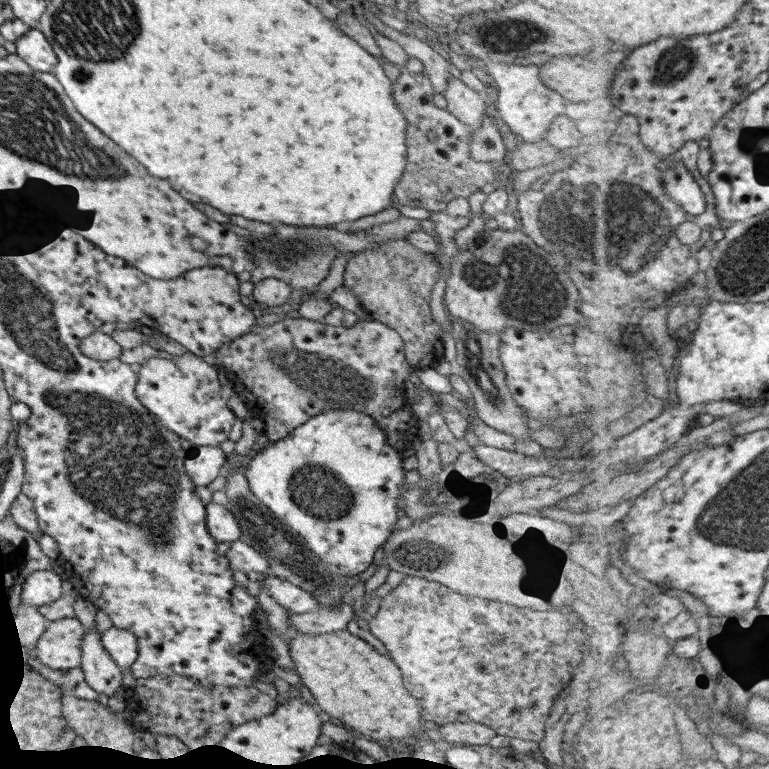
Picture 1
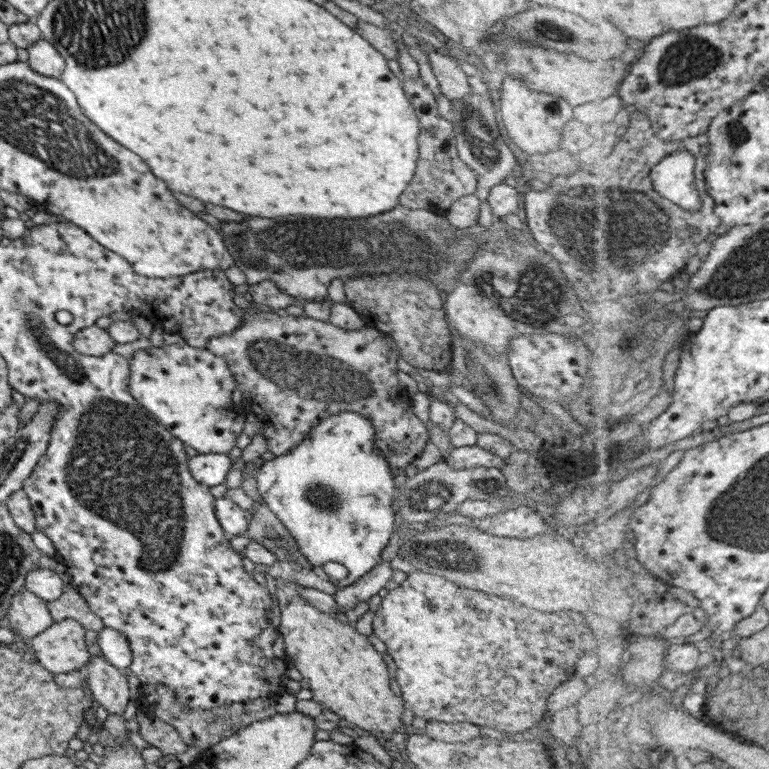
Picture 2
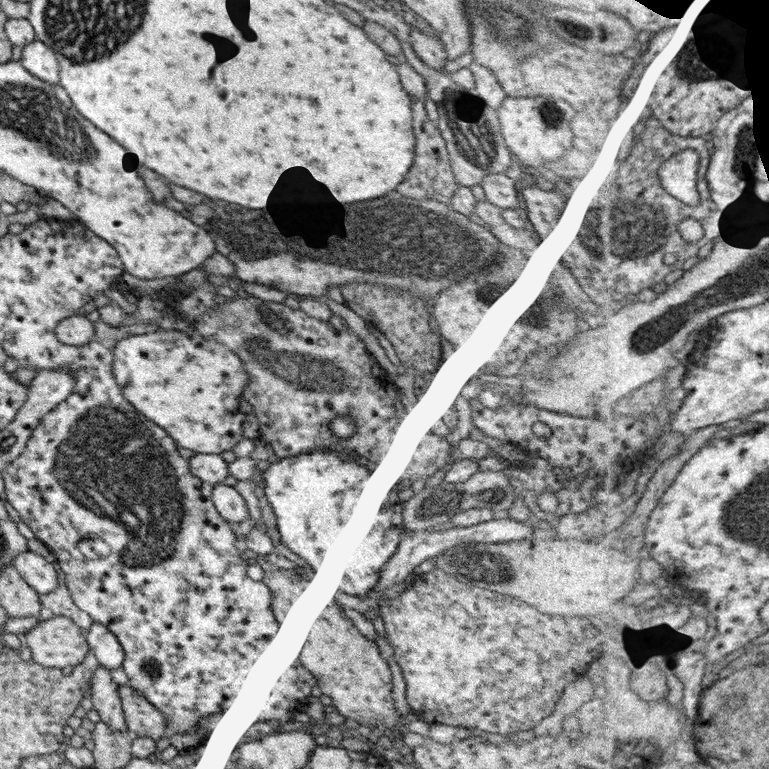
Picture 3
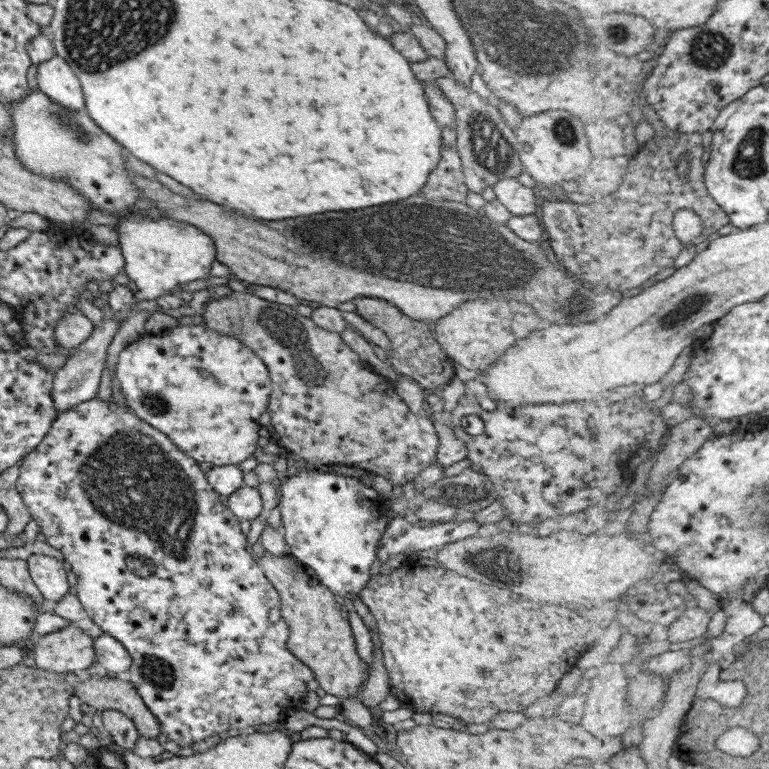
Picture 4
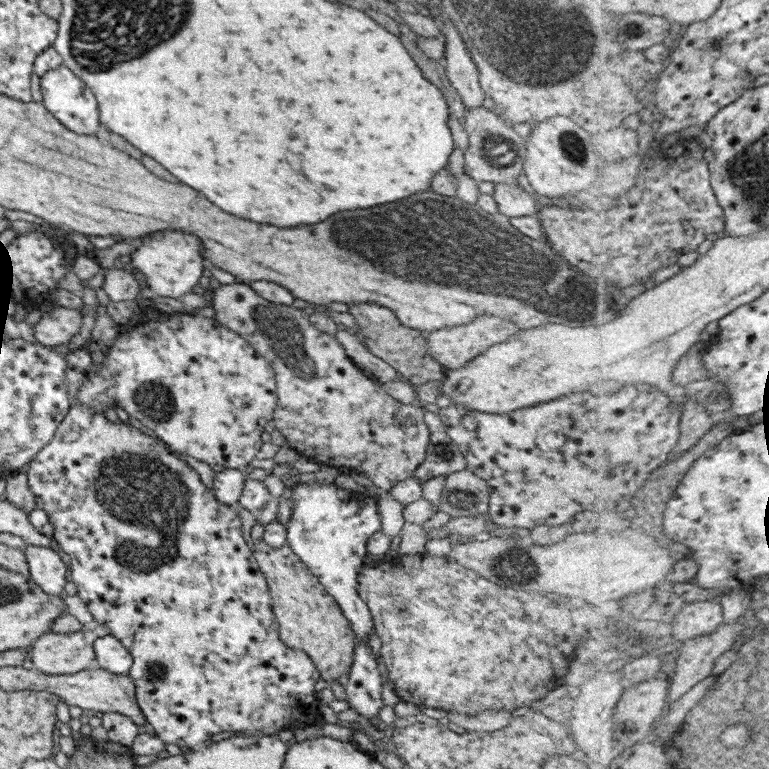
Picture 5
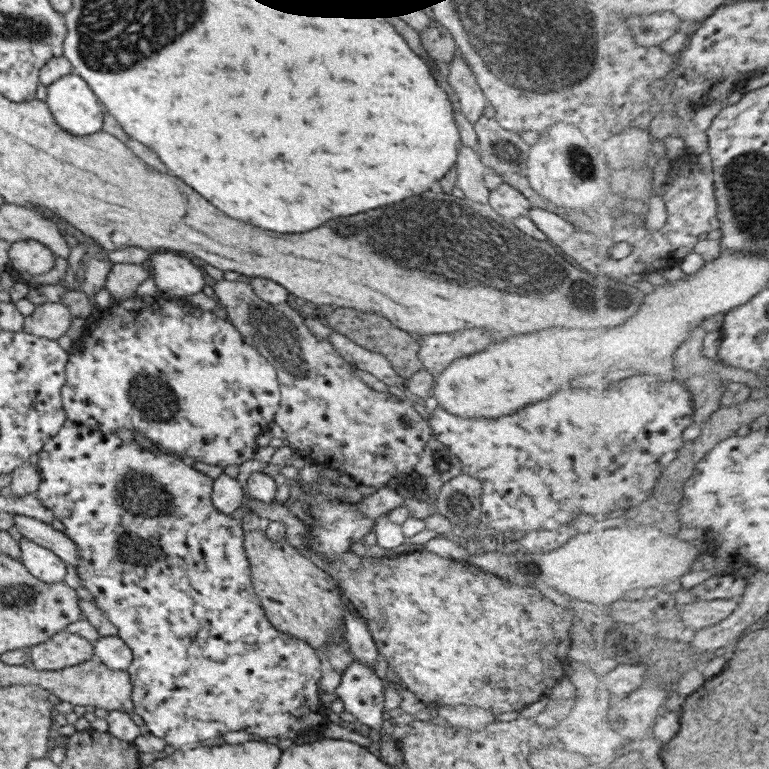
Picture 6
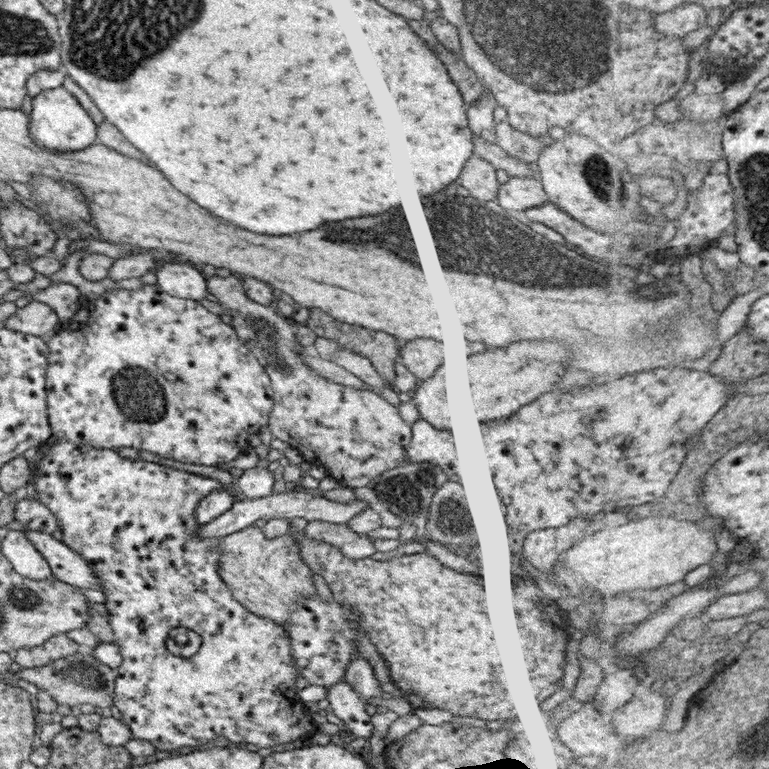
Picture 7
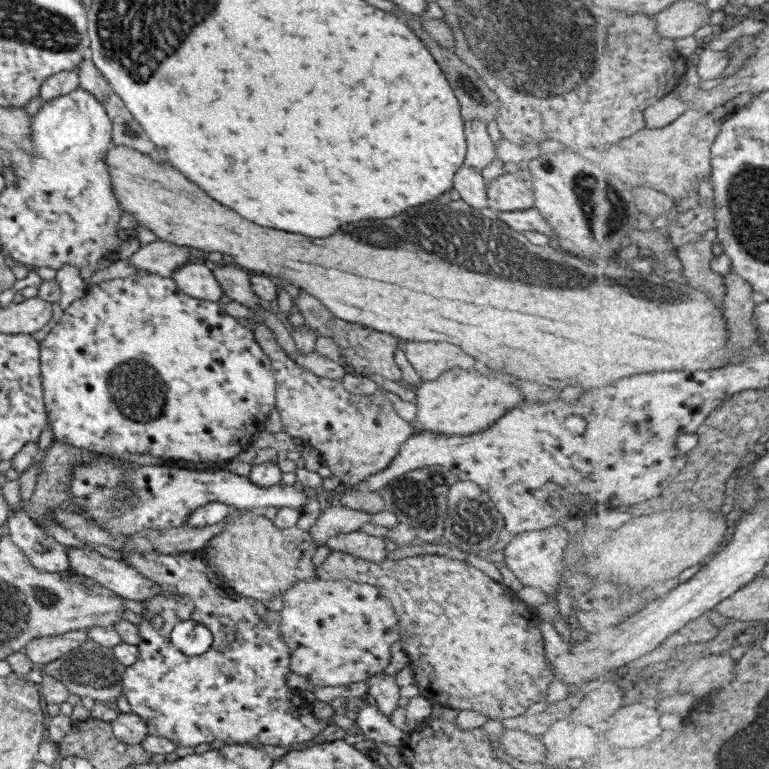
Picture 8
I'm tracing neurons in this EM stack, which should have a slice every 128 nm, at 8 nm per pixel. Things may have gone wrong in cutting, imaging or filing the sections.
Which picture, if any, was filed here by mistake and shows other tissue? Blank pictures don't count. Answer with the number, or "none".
none

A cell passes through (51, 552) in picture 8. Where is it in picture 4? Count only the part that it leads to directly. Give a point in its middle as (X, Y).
(48, 575)

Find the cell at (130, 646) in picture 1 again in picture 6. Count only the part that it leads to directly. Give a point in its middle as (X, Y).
(110, 650)

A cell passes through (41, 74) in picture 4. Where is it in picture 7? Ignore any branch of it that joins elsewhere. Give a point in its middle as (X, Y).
(57, 123)

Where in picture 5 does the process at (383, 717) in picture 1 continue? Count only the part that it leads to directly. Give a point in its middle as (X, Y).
(308, 618)

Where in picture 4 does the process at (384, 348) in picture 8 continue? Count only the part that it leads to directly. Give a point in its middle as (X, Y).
(414, 351)

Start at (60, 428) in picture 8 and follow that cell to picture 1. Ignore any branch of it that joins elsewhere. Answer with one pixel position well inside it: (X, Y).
(183, 395)

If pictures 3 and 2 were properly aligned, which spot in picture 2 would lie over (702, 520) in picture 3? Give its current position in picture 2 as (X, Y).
(697, 517)

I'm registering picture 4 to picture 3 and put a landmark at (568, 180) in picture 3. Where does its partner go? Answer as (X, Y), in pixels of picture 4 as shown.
(575, 185)

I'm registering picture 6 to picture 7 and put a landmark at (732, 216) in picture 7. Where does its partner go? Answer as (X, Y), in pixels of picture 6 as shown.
(715, 221)

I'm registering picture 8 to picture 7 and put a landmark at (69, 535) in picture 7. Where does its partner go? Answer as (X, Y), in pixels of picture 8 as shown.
(80, 532)

